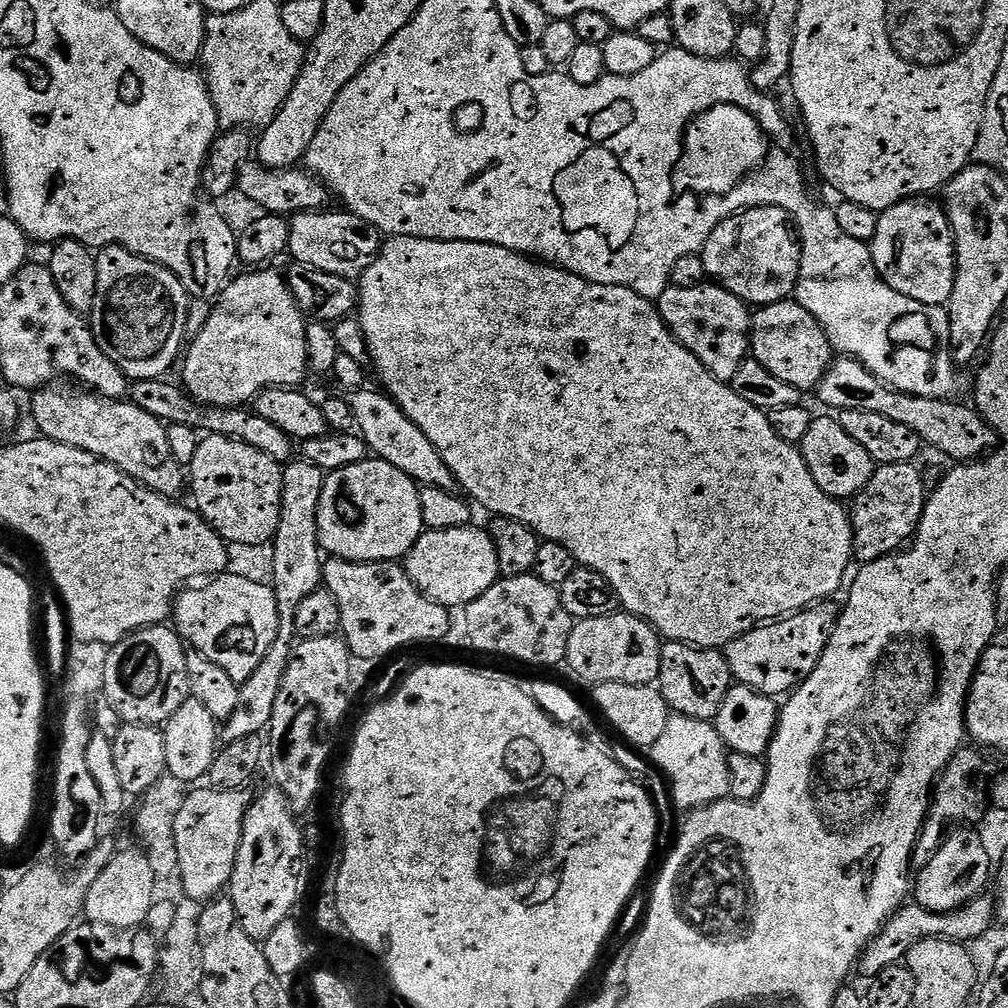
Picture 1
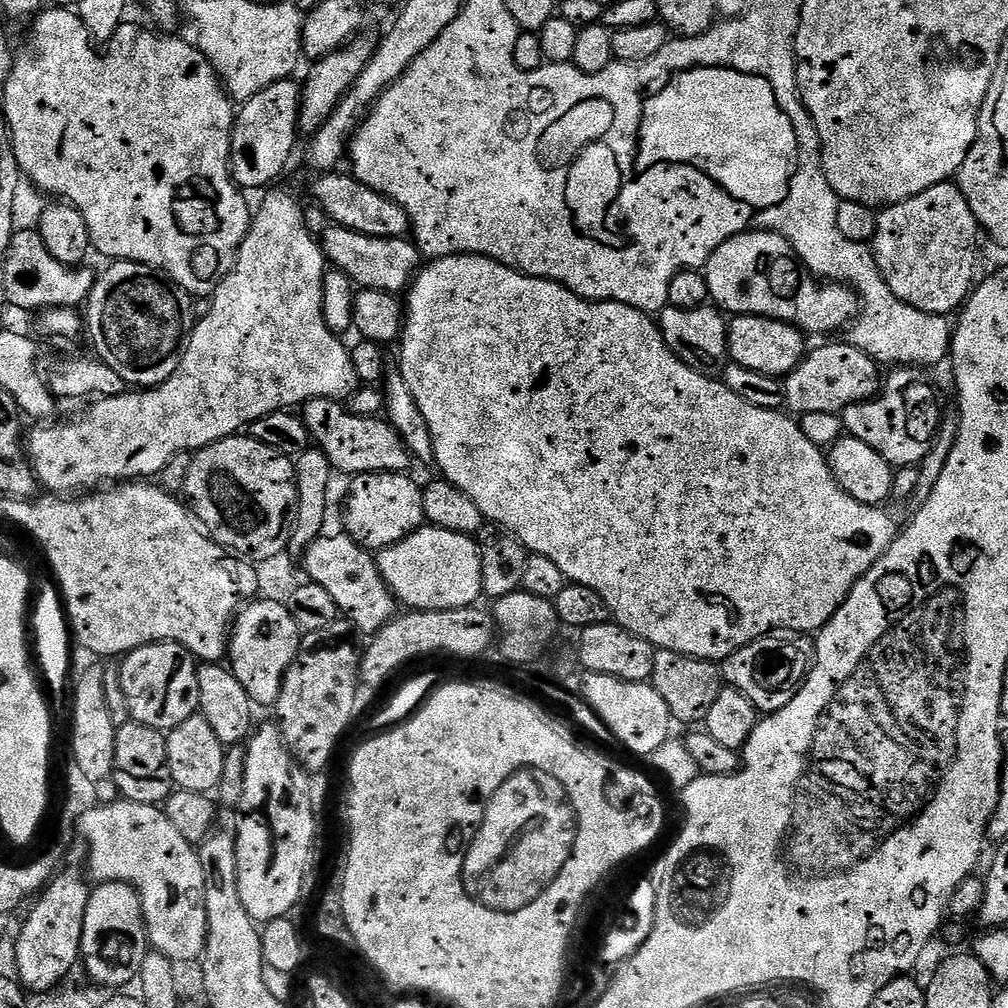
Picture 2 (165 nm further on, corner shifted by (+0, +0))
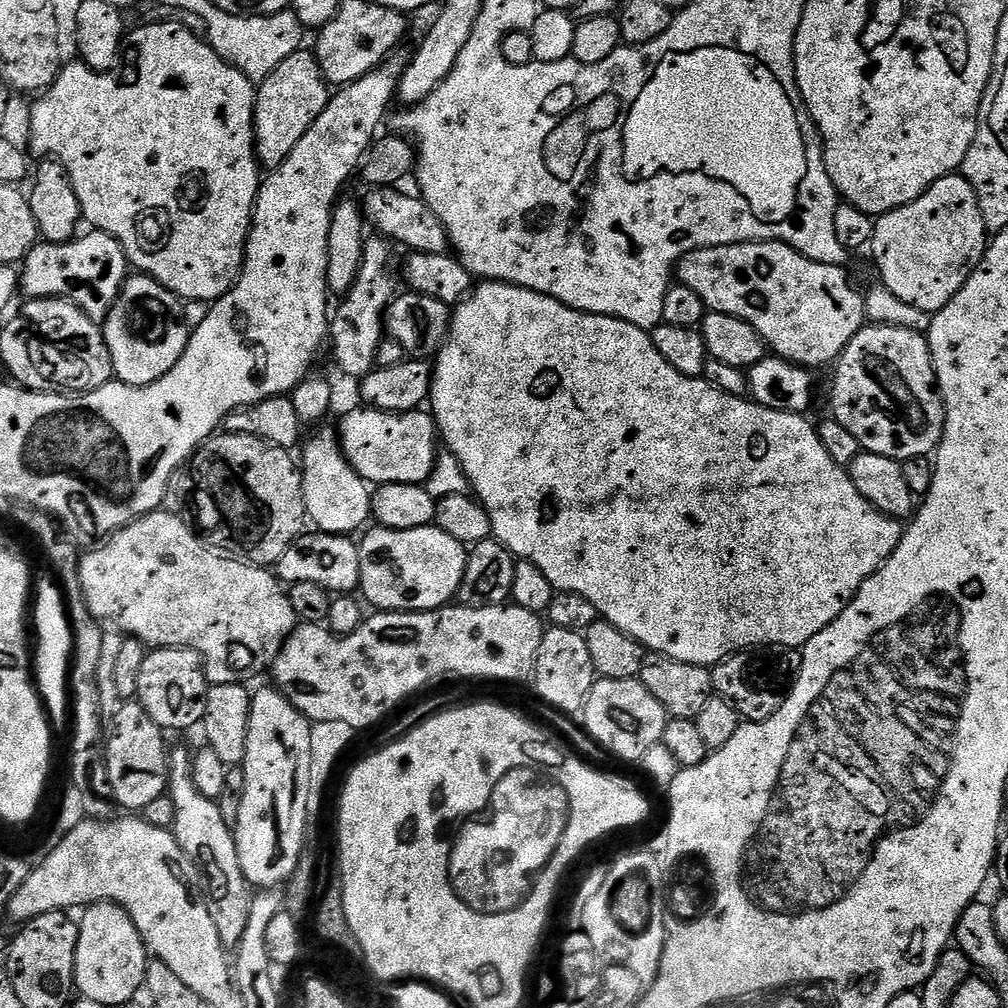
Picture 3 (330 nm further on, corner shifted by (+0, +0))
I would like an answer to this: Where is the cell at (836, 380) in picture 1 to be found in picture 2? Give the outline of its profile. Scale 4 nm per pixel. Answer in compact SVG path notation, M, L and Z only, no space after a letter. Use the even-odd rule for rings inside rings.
M847 342L841 344L824 344L805 355L804 360L788 376L783 377L784 402L787 411L792 414L811 414L817 410L826 410L837 414L843 413L852 404L861 404L863 400L871 400L882 387L882 368L862 350Z

